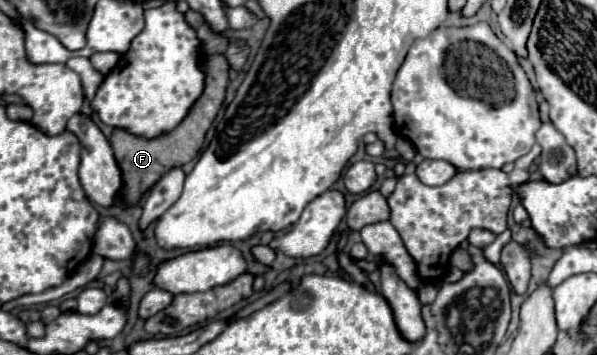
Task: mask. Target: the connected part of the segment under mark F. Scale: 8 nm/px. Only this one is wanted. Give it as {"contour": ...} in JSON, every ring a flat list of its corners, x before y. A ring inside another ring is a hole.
{"contour":[[212,55,200,63,200,69,206,75,204,93,198,97,198,101,192,105,192,109,188,111,188,115,176,129,172,129,170,133,164,133,160,137,154,137,154,139,132,135,126,129,114,129,114,133,110,135,110,145,114,149,114,157,126,179,126,189,122,189,124,205,136,203,142,197,142,193,148,187,152,187,164,173,192,161,198,155,198,151,202,149,204,135,206,135,208,127,212,125,218,109,224,103,226,85,228,85,228,61,224,55],[218,73,220,73,220,81,218,81]]}

